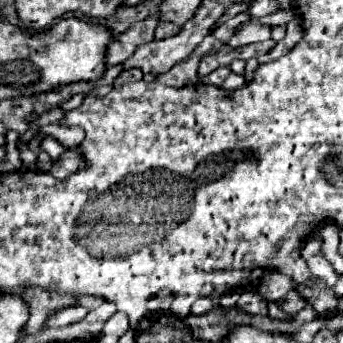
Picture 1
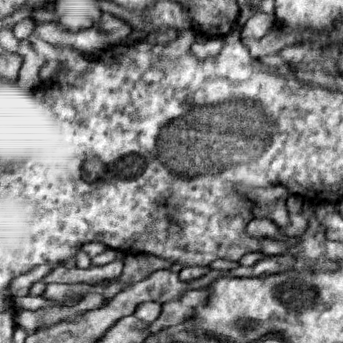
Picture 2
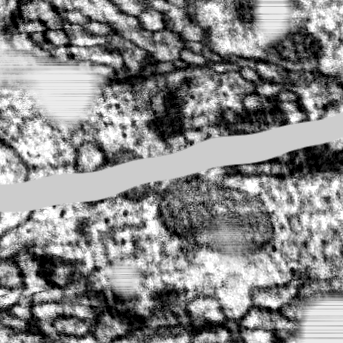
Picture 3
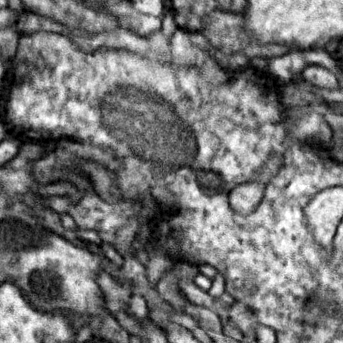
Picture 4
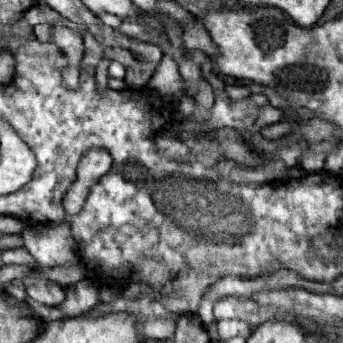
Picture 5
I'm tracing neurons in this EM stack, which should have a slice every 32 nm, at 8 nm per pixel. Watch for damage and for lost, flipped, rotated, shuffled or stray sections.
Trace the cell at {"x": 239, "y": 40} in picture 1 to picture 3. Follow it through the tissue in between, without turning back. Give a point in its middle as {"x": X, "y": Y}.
{"x": 58, "y": 37}

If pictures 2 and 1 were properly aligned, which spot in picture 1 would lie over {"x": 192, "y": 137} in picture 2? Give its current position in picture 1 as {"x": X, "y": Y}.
{"x": 156, "y": 210}

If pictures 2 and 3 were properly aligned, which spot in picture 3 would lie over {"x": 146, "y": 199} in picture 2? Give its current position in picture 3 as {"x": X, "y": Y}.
{"x": 146, "y": 132}

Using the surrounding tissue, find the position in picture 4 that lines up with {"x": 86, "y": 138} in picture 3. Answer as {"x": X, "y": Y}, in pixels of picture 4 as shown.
{"x": 241, "y": 219}

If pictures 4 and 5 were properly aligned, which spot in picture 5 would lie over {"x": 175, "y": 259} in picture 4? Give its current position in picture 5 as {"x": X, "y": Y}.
{"x": 149, "y": 87}

